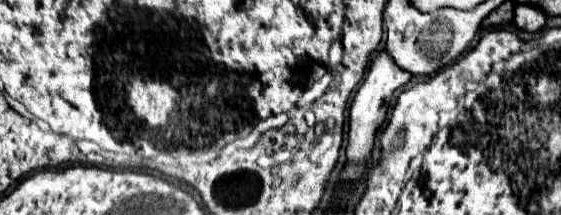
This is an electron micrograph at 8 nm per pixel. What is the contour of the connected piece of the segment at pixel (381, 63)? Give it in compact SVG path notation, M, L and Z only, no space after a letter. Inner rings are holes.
M383 49L375 61L371 63L371 69L367 73L367 79L363 81L363 85L359 87L355 99L353 99L353 105L351 105L351 121L349 121L349 147L347 147L347 167L343 169L341 173L341 179L343 181L357 181L363 173L363 167L367 163L367 157L369 157L369 151L373 147L373 137L375 137L375 131L379 129L379 125L385 121L385 113L387 113L387 107L389 107L389 101L393 97L393 93L397 89L401 89L407 81L411 79L411 73L409 71L403 71L395 61L393 57L389 55L387 49Z

